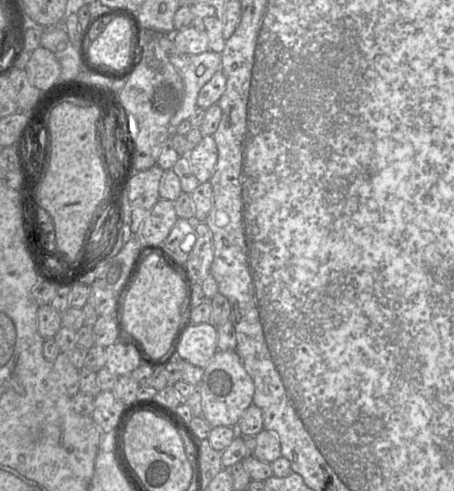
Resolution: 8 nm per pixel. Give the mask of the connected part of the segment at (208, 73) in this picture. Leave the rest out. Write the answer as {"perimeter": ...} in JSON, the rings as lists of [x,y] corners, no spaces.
{"perimeter":[[[207,51],[199,55],[168,56],[184,84],[182,103],[171,119],[168,136],[176,135],[177,127],[189,120],[197,106],[200,90],[214,74],[222,70],[221,54]]]}

